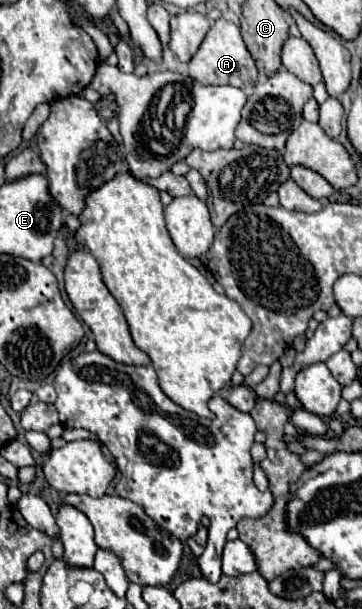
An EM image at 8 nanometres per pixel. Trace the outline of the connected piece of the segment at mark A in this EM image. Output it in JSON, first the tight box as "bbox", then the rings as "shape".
{"bbox":[188,19,258,87],"shape":[[[218,19],[212,23],[210,31],[206,33],[198,53],[190,59],[188,63],[190,69],[190,77],[202,85],[236,85],[236,87],[250,87],[256,83],[258,71],[254,65],[252,55],[248,53],[240,29],[226,21],[226,19]]]}

